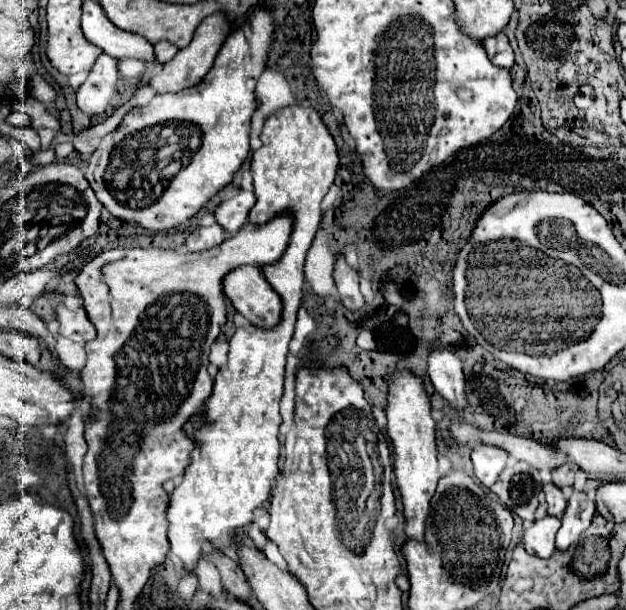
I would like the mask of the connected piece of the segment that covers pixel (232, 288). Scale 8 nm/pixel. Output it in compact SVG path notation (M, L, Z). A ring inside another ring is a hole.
M243 265L225 277L225 295L233 307L257 327L275 327L281 321L281 297L265 283L259 267Z

